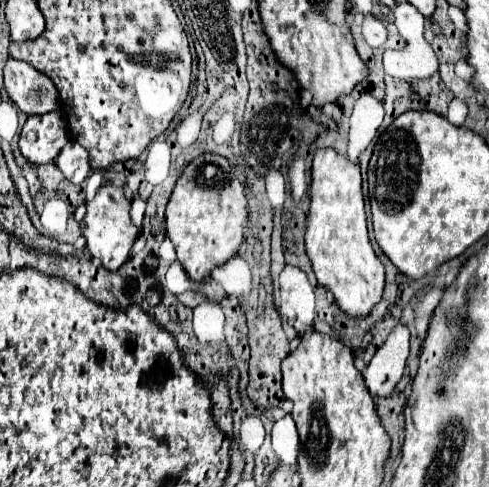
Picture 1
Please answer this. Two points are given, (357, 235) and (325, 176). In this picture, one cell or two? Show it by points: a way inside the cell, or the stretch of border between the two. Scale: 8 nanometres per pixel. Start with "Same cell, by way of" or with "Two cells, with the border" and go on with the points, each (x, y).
Same cell, by way of (344, 193)

